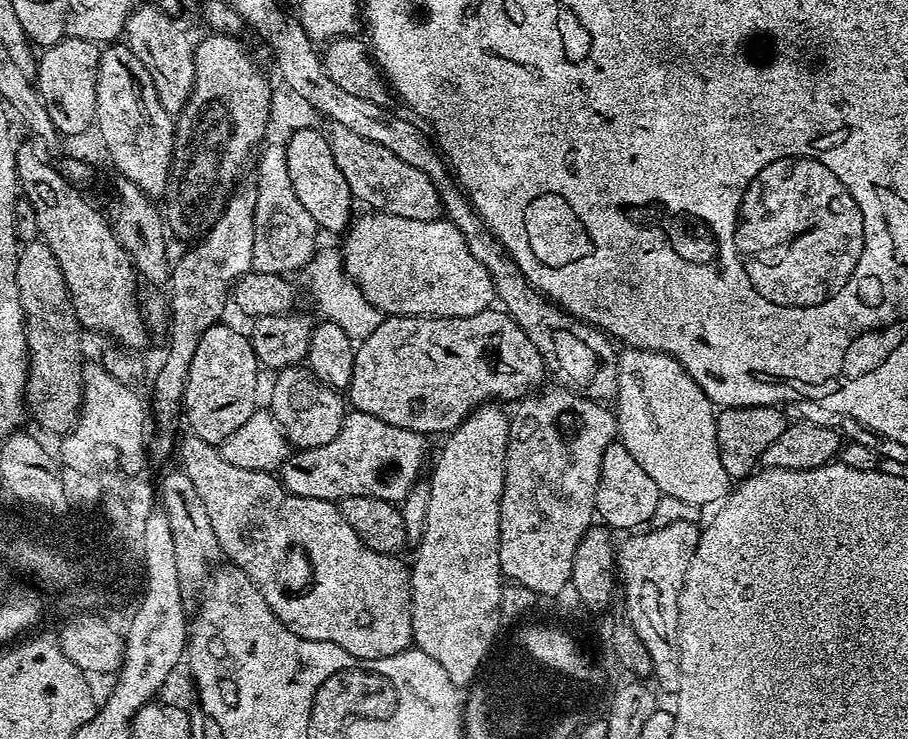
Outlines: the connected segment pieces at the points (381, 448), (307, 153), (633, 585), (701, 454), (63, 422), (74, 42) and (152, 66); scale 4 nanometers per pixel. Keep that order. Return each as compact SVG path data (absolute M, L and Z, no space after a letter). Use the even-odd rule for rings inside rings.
M352 410L345 415L341 432L332 441L289 454L280 463L278 479L287 492L302 498L343 502L348 497L369 496L399 505L421 479L424 440L419 432L390 426L370 414Z
M316 126L298 129L284 145L286 150L286 168L290 170L290 186L294 186L294 194L298 194L298 202L310 210L310 218L321 229L328 232L343 233L353 219L352 206L354 199L346 178L335 165L331 154L329 137L319 132Z
M680 521L644 531L629 535L632 537L624 545L619 545L614 564L619 571L620 568L624 571L622 604L626 609L627 623L632 625L636 638L644 643L650 654L652 676L660 683L659 691L674 694L680 685L678 602L686 566L690 566L690 558L700 541L701 529L690 521Z
M625 347L623 351L616 358L618 390L614 397L619 439L626 450L630 450L634 458L638 458L638 466L642 466L642 470L646 470L646 474L654 478L663 495L701 506L719 505L730 491L730 477L718 454L716 412L712 400L673 356L667 356L665 352L651 352L645 348Z
M42 238L27 241L19 249L16 257L16 281L18 294L24 311L24 330L28 333L28 387L26 389L26 412L36 419L40 428L48 432L65 434L75 427L81 411L83 398L82 356L80 356L80 335L82 329L76 321L72 299L66 286L66 278L62 278L62 266L58 266L58 258L54 258L54 250L46 246Z
M70 38L47 45L39 53L34 84L61 137L80 136L87 128L93 127L101 51L101 45L97 41Z
M142 4L128 16L124 38L135 57L149 71L163 109L176 116L192 96L195 47L193 41L188 40L183 30L176 26L172 19L174 18L169 13L164 13L156 5Z

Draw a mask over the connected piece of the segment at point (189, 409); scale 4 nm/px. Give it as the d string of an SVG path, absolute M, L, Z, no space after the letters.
M224 322L216 324L210 330L206 330L206 334L202 334L198 350L194 350L194 358L190 362L182 405L183 415L185 417L188 415L188 424L192 427L189 428L191 435L217 446L223 444L226 438L230 438L230 434L234 434L234 430L238 430L238 426L242 426L242 422L246 422L246 418L250 418L258 408L256 383L259 382L260 376L256 373L256 368L258 369L256 351L252 349L251 339L245 333L243 336L242 333L227 328L226 324Z

